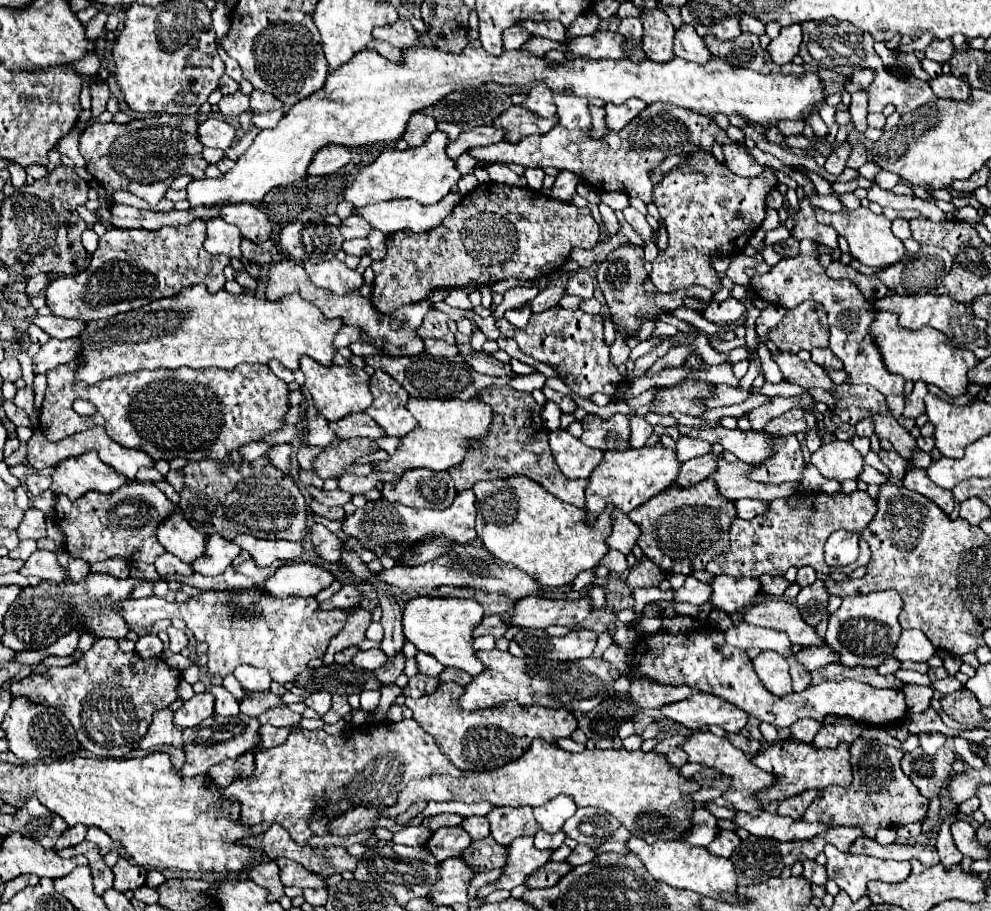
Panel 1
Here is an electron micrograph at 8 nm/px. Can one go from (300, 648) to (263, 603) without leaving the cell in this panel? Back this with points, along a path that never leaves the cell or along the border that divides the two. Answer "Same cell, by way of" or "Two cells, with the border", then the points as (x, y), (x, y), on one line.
Same cell, by way of (279, 629)

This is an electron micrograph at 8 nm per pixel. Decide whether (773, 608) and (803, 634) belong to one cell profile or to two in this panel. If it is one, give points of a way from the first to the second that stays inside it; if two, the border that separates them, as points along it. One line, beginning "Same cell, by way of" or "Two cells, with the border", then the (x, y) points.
Same cell, by way of (801, 639)

